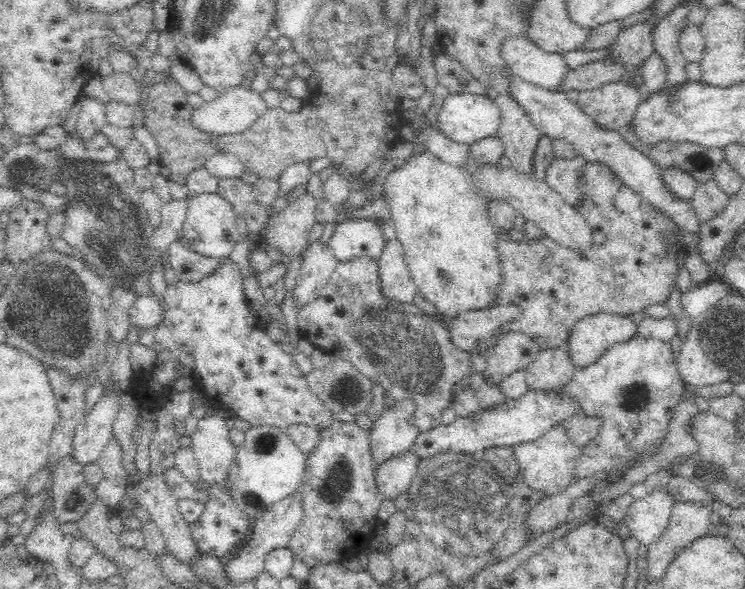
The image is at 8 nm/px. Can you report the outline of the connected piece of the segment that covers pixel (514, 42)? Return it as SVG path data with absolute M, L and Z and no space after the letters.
M528 37L506 39L501 56L514 77L550 91L558 91L571 70L562 53L542 51Z

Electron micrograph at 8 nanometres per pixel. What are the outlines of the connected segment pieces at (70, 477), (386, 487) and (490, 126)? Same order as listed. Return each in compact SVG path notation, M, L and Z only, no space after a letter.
M64 455L60 457L54 467L54 474L50 479L50 487L52 487L51 498L54 501L54 521L58 525L65 523L75 523L92 506L92 502L98 500L96 492L87 487L83 474L84 465L77 463L72 455Z
M408 450L376 468L375 484L385 500L394 502L411 489L418 472L419 459Z
M450 93L438 115L440 131L453 142L472 145L484 138L495 136L501 126L501 110L486 94L480 93Z

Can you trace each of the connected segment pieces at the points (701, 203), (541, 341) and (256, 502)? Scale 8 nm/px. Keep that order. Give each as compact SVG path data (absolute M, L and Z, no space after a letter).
M712 179L697 186L690 203L696 218L703 223L716 216L728 204L728 201L729 194Z
M587 161L586 164L581 166L581 169L579 170L579 193L580 200L578 200L573 207L586 219L588 226L592 229L590 246L581 254L560 251L556 243L544 234L535 239L537 242L536 250L516 250L516 248L510 250L511 240L508 238L508 232L497 232L497 247L500 260L502 260L501 269L503 273L502 282L500 282L500 290L492 299L492 302L494 305L511 304L512 306L517 306L520 310L520 314L518 317L513 318L511 321L502 323L498 328L496 328L496 330L493 332L492 338L501 336L508 332L520 332L532 338L540 350L560 346L563 344L563 342L567 342L568 336L570 335L570 330L572 330L573 325L575 325L580 319L599 312L616 313L630 316L635 312L644 311L652 304L658 304L668 300L671 291L677 286L676 274L678 274L678 270L680 270L680 265L678 265L678 257L676 257L674 253L670 253L670 251L668 251L668 240L669 242L673 242L673 246L675 246L675 248L680 248L680 252L683 252L683 249L686 248L682 241L680 241L679 229L672 225L672 222L670 219L668 219L668 217L665 217L663 213L657 212L656 209L653 209L646 201L642 200L642 197L633 188L626 186L618 178L617 174L614 174L612 170L608 168L608 166L602 164L600 161Z
M249 426L244 434L244 442L236 451L235 462L238 465L239 476L235 482L236 493L233 500L241 512L250 520L254 520L300 489L305 454L295 445L290 435L278 426Z

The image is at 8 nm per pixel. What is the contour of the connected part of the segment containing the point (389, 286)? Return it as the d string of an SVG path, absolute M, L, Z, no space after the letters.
M397 237L387 240L384 252L377 261L384 296L398 302L413 303L419 292L411 280L406 266L404 247Z

